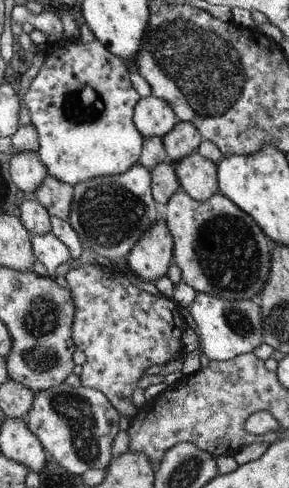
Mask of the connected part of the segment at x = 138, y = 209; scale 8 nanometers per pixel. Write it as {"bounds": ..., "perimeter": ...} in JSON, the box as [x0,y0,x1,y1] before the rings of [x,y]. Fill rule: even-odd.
{"bounds":[67,164,159,274],"perimeter":[[[137,164],[123,175],[77,183],[67,221],[78,233],[84,249],[93,249],[97,255],[106,257],[111,266],[129,274],[121,260],[129,258],[139,239],[159,221],[155,204],[153,177],[142,164]]]}

